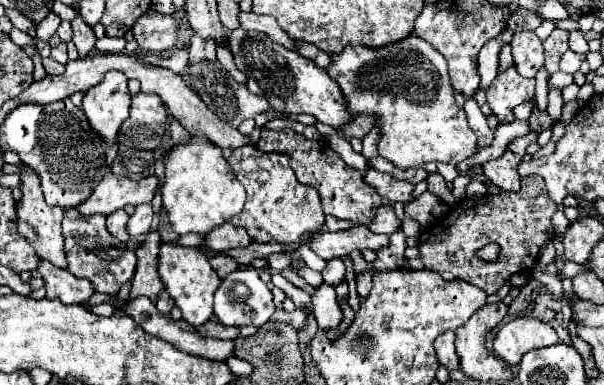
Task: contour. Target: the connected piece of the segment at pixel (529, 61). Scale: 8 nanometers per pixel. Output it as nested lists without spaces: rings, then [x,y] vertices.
[[[527,30],[523,34],[515,34],[511,40],[511,50],[515,68],[523,76],[535,78],[535,74],[543,68],[543,44],[535,36],[535,32]]]

